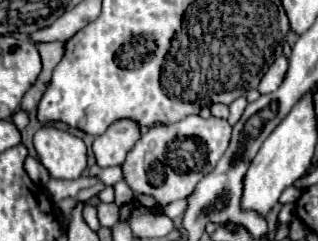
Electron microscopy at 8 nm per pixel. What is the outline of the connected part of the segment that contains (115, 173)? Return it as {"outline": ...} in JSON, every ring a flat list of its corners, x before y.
{"outline":[[94,165,94,167,90,167,90,175,94,175,94,177,98,177,104,185,114,185,116,181,122,181,124,177,122,177,122,167,113,166,108,168,98,167,98,165]]}

